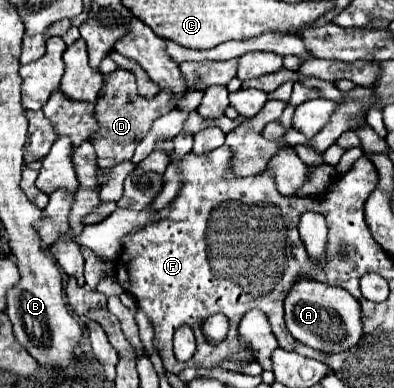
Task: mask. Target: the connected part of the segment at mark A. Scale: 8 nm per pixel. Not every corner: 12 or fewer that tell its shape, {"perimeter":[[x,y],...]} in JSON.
{"perimeter":[[302,278],[286,296],[286,328],[324,354],[364,336],[360,302]]}

